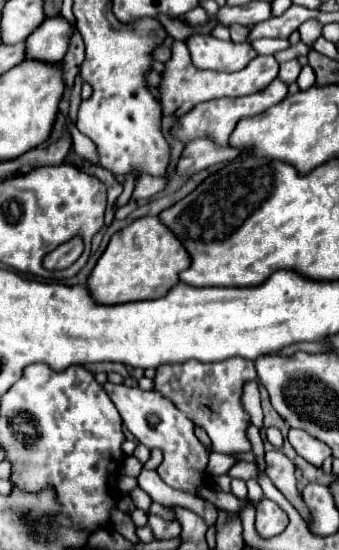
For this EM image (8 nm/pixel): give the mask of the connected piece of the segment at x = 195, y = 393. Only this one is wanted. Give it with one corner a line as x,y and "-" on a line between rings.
234,357
220,363
188,361
159,367
154,379
156,381
154,389
170,399
180,412
186,413
188,419
208,433
214,451
240,455
252,451
250,441
246,437
246,425
250,423
250,419
240,403
242,385
250,379
256,379
256,369
254,361
248,359

